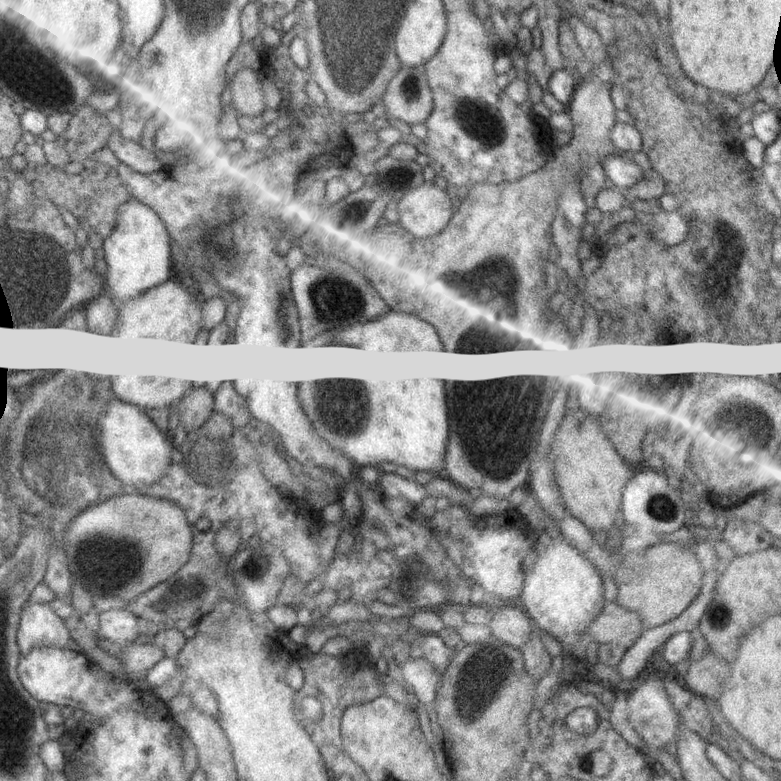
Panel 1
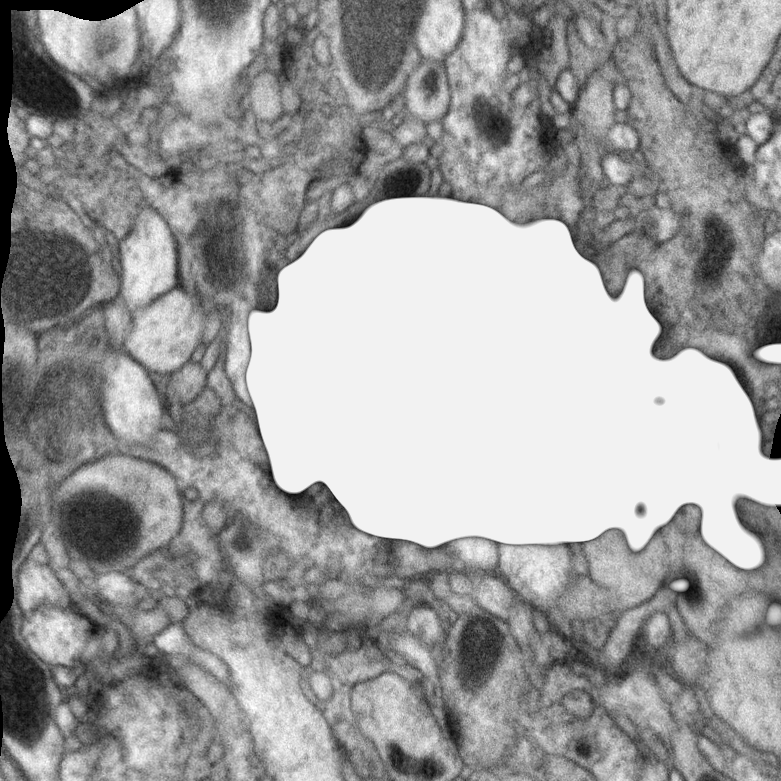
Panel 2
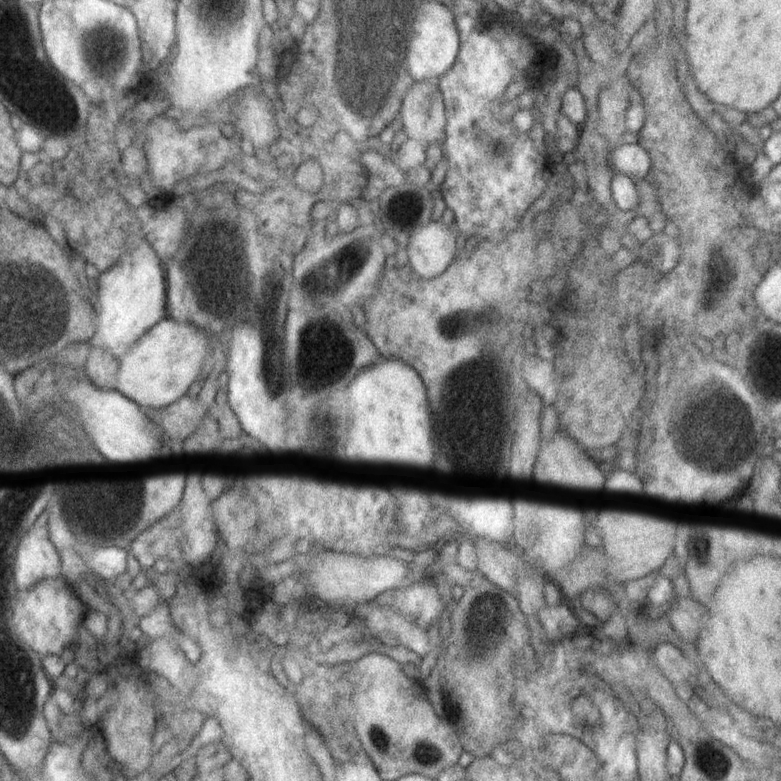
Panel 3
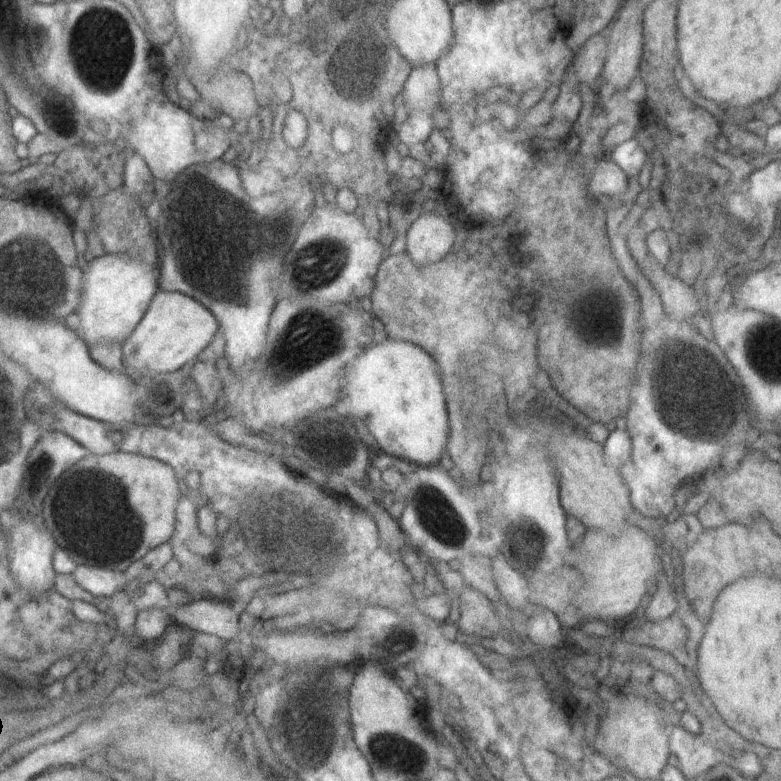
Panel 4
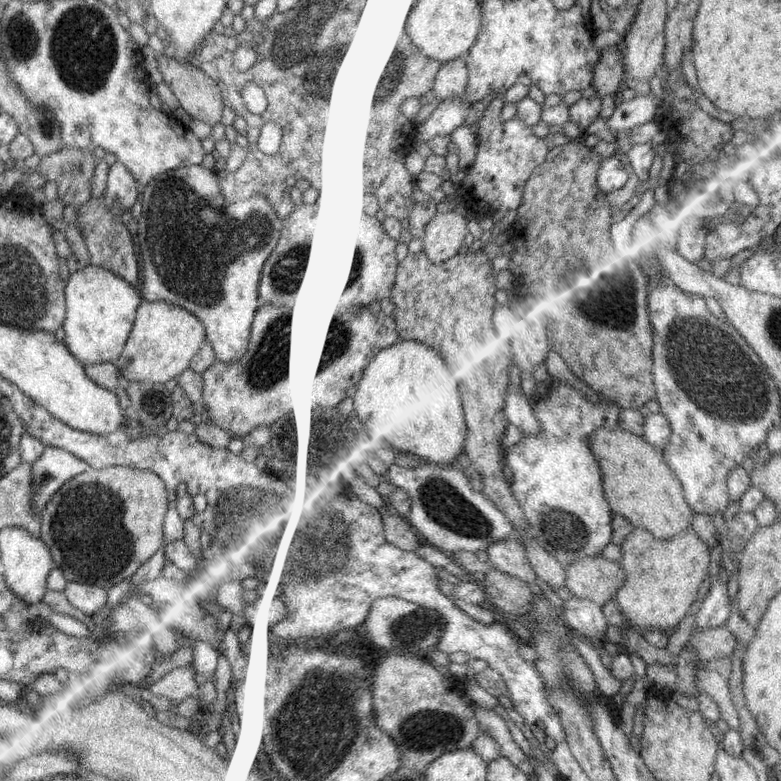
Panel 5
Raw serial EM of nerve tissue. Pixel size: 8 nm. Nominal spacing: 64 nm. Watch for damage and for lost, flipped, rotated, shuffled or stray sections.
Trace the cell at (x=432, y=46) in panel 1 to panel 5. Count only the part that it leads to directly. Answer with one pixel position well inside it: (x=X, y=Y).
(x=444, y=20)

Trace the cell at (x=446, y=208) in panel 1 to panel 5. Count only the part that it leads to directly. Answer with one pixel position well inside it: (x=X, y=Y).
(x=444, y=234)

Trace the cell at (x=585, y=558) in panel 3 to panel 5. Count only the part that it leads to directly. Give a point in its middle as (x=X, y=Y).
(x=592, y=579)

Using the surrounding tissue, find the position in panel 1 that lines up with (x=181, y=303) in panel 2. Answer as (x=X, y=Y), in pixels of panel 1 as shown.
(x=176, y=294)

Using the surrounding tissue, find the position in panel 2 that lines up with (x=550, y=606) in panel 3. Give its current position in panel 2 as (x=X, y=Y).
(x=539, y=631)

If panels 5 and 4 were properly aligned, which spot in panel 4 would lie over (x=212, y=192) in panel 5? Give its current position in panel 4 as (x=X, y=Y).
(x=232, y=185)

